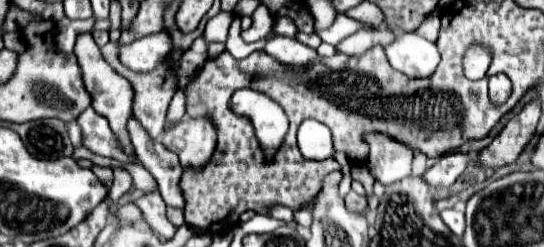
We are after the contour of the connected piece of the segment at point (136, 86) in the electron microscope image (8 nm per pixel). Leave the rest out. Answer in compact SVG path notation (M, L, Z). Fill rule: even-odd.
M107 43L105 47L101 47L101 55L119 75L123 75L131 83L133 93L135 93L133 95L133 115L141 121L145 131L149 131L149 135L153 135L157 139L165 129L165 113L167 113L169 101L171 101L171 97L175 95L175 89L177 89L175 71L169 65L161 63L161 67L153 69L153 73L133 73L129 69L125 69L125 65L121 65L121 61L117 59L117 43Z

